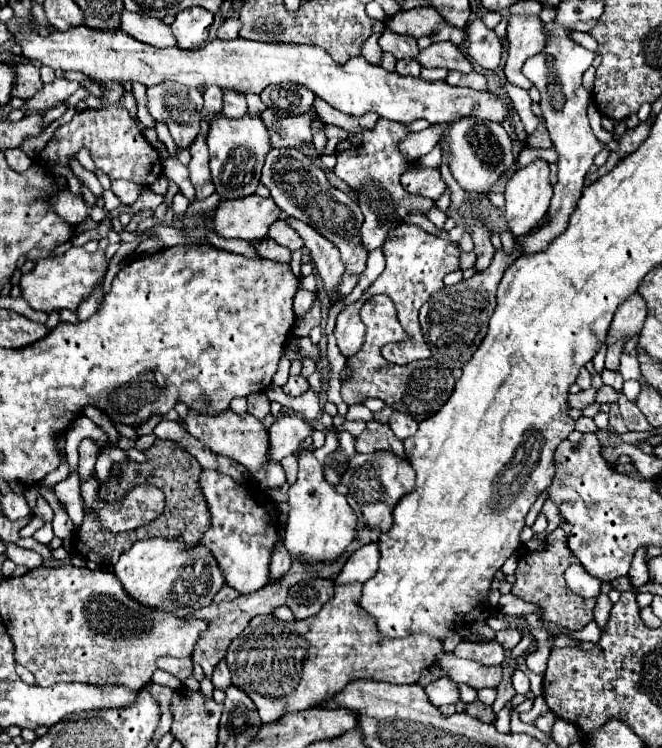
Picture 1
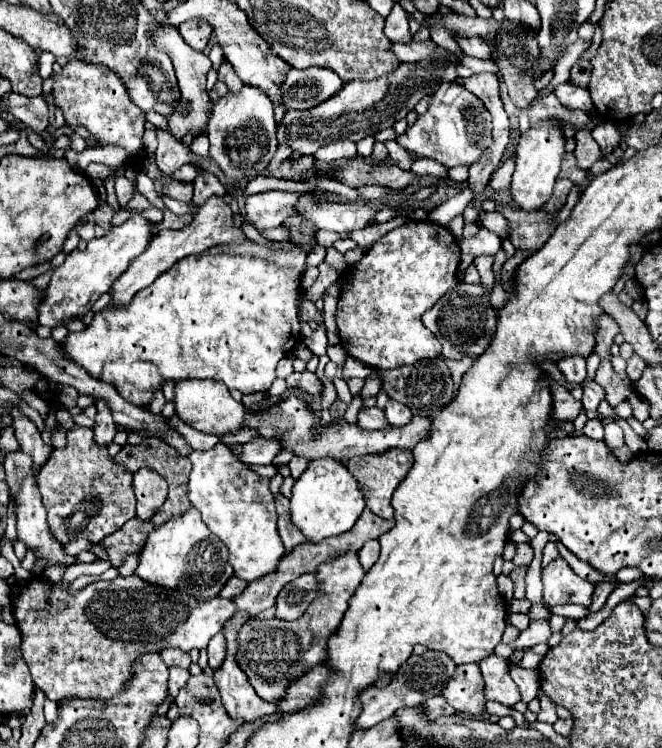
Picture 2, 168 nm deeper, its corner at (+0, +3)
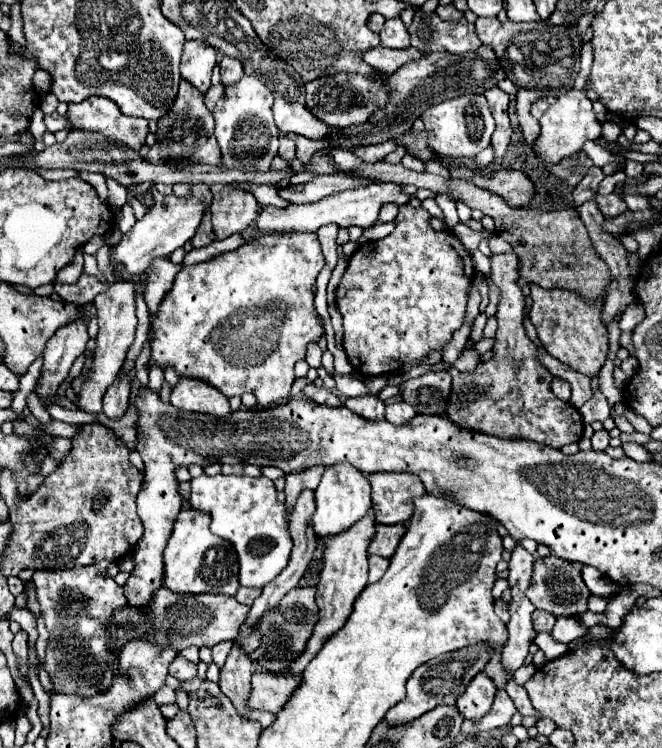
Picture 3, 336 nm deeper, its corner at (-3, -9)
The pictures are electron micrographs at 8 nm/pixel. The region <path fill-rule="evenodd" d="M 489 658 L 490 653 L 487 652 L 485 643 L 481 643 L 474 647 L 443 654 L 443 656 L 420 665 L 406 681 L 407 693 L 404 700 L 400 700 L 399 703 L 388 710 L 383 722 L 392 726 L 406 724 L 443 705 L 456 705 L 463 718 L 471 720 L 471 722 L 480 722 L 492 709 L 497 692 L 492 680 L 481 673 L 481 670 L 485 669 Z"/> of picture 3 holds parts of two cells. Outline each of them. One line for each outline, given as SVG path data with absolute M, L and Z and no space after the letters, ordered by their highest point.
M485 643L478 644L474 647L467 647L449 654L443 654L434 660L430 660L411 674L406 681L406 696L404 700L393 705L384 716L383 722L388 725L396 726L406 724L426 715L426 712L432 711L436 707L443 705L455 706L456 700L466 691L468 683L476 674L485 669L486 663L490 658Z
M479 673L468 683L466 691L456 700L456 708L466 720L480 722L490 709L497 688L484 673Z

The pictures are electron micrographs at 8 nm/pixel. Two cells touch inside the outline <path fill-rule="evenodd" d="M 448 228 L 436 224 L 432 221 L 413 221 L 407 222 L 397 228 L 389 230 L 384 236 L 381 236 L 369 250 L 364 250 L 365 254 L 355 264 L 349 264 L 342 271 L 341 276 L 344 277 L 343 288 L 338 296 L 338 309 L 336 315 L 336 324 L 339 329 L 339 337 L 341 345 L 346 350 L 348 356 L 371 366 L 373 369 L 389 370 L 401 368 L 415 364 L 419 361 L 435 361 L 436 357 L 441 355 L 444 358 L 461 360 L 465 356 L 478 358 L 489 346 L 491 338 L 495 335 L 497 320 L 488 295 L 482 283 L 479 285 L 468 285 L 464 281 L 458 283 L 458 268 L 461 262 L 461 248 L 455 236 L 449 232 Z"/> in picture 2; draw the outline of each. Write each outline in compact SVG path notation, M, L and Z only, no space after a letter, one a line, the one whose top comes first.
M432 221L407 222L389 230L381 236L355 264L349 264L342 271L343 288L338 296L336 324L341 345L348 356L371 366L373 369L389 370L415 364L419 361L435 361L442 355L437 336L424 326L422 317L433 309L446 292L458 284L458 268L461 262L461 248L448 228Z
M463 281L452 291L446 292L433 309L425 312L423 324L437 336L445 359L461 360L465 356L475 359L485 352L495 335L498 320L488 297L482 283L468 285Z

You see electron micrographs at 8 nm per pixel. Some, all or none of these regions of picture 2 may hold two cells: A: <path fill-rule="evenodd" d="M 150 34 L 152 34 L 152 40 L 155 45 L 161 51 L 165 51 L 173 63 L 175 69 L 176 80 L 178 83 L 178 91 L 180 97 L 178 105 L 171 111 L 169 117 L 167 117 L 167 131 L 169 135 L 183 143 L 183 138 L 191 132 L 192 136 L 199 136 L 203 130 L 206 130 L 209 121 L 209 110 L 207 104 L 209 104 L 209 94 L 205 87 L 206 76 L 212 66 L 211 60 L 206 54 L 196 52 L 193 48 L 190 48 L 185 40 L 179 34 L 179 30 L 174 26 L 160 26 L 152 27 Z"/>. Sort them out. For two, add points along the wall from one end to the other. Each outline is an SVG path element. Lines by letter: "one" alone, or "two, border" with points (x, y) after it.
A: one

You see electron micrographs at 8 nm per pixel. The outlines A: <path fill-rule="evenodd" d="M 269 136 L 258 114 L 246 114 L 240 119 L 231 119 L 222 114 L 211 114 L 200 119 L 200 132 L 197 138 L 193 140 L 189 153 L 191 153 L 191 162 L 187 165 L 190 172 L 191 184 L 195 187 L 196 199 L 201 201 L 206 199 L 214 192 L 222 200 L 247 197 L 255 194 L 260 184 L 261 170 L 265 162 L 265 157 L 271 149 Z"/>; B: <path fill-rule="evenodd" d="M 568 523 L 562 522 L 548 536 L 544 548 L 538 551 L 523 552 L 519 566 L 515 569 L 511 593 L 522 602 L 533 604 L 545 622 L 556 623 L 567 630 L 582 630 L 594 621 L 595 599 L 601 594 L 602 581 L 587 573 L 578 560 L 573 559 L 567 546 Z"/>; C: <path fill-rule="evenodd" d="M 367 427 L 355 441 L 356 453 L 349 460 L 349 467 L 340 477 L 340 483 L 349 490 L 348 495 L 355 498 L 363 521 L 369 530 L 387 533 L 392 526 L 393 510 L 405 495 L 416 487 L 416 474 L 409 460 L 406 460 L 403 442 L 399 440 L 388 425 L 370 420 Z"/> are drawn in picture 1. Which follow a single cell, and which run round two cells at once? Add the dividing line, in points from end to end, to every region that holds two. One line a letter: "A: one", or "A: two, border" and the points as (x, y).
A: two, border (217, 115), (211, 121), (205, 139), (209, 155), (209, 173), (214, 191)
B: two, border (573, 559), (563, 574), (566, 586), (581, 597), (593, 600)
C: two, border (357, 452), (367, 453), (376, 450), (386, 450), (405, 459)

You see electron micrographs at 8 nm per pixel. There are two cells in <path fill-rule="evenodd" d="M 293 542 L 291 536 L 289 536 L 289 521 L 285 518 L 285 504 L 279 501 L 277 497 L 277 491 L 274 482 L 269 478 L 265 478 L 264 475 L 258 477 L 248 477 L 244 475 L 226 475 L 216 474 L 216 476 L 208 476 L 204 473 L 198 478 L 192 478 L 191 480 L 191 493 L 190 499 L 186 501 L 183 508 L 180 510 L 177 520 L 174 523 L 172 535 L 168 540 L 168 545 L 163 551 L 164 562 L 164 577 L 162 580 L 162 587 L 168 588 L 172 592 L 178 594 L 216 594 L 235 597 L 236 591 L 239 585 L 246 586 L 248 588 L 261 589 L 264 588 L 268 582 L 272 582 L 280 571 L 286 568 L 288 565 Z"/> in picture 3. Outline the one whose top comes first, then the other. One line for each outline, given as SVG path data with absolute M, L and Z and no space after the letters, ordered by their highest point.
M204 473L198 478L192 478L190 499L186 504L194 510L207 513L211 518L209 524L211 532L232 544L239 564L239 585L256 589L264 588L288 565L293 542L289 536L289 521L285 518L285 504L279 501L274 482L264 475L248 477L221 473L208 476Z
M184 504L163 551L162 587L178 594L216 594L235 597L239 588L239 564L230 542L209 529L210 516Z

